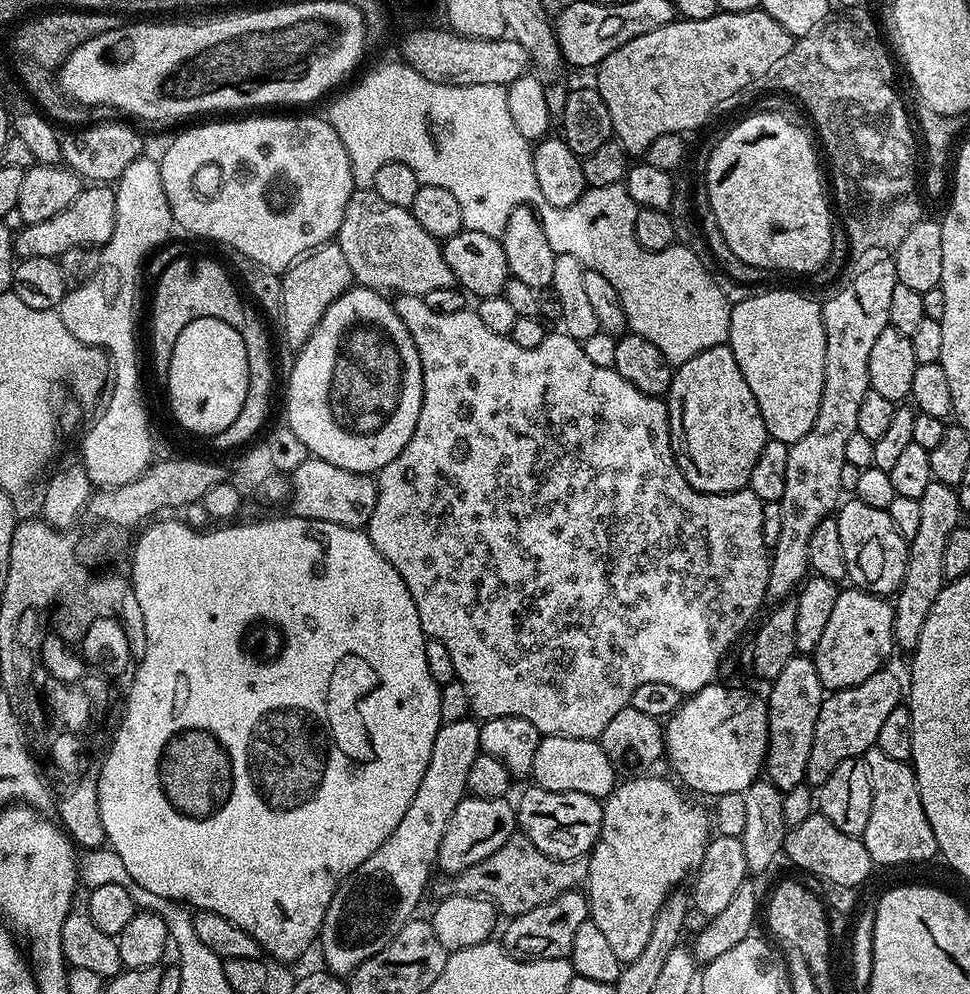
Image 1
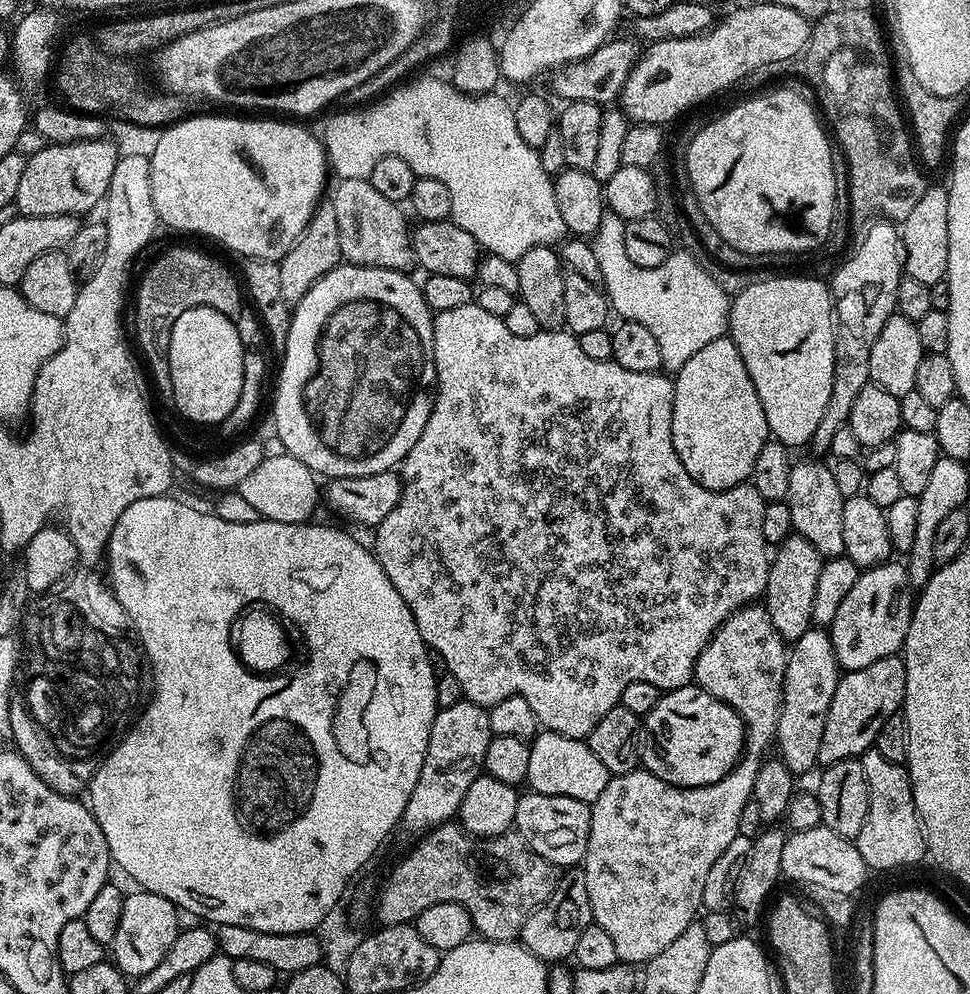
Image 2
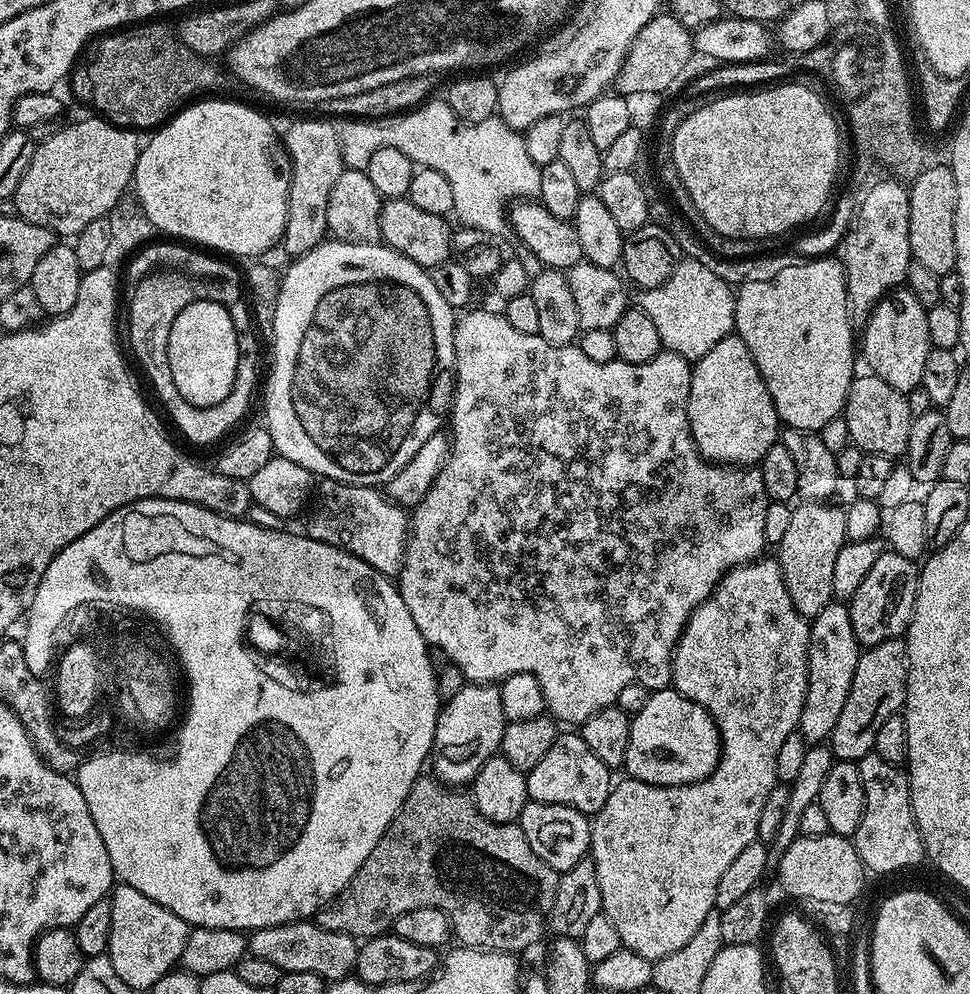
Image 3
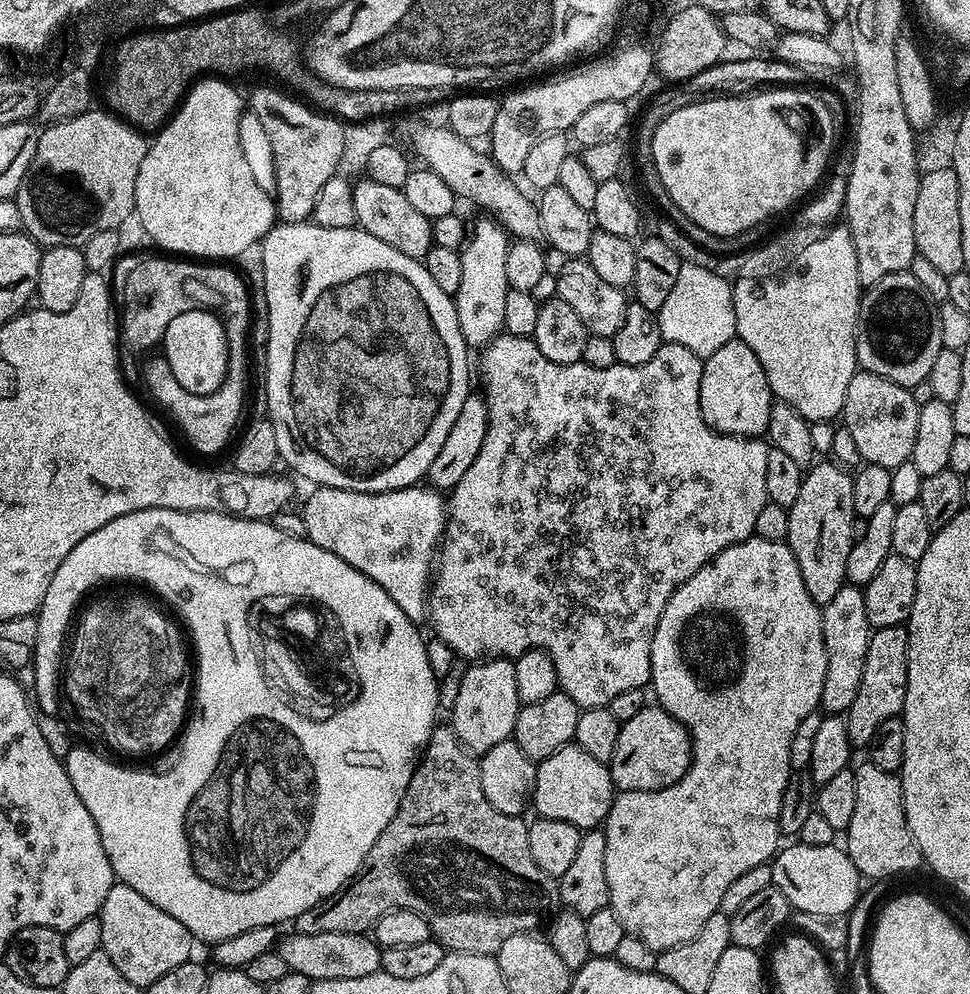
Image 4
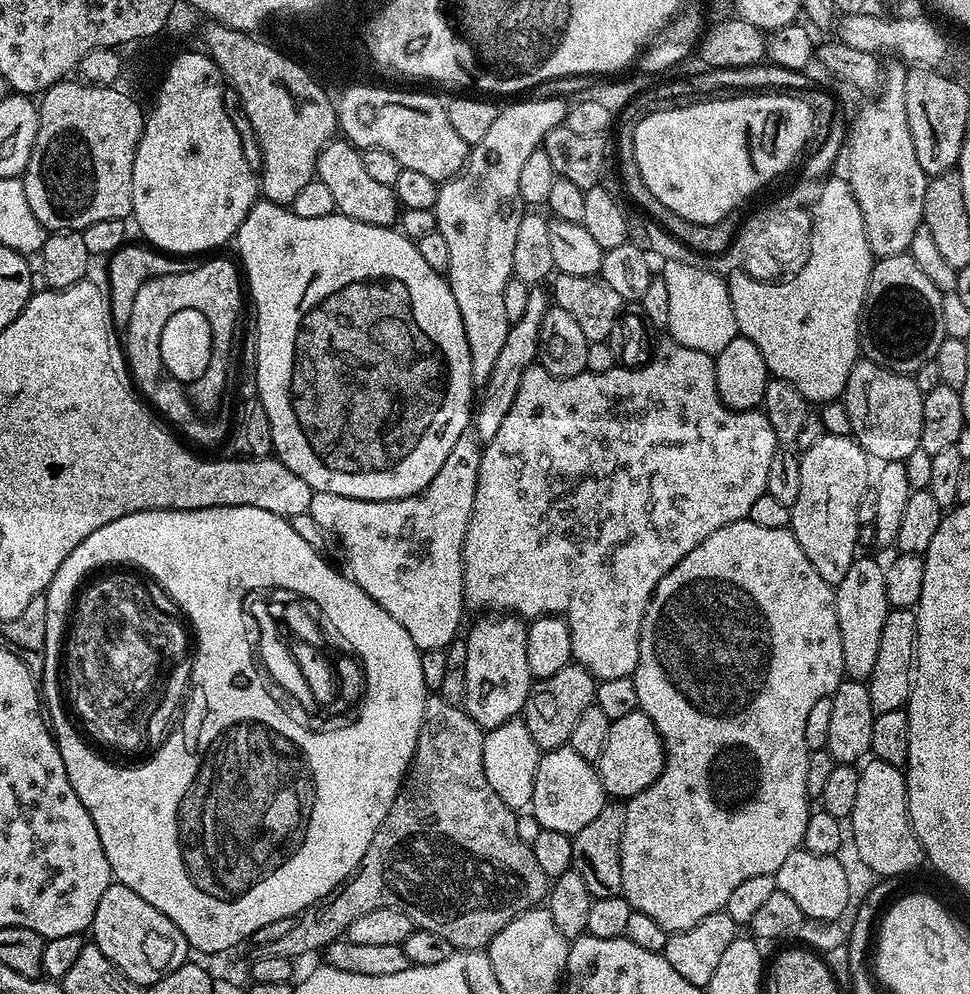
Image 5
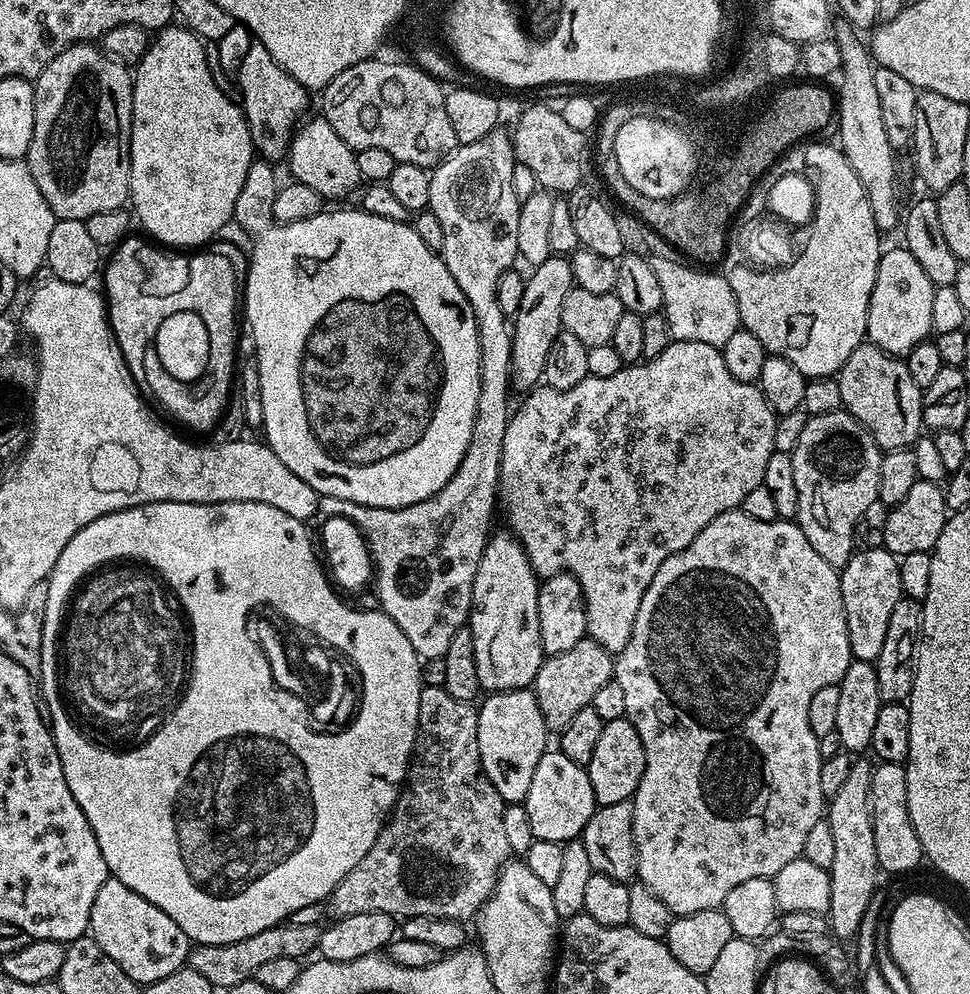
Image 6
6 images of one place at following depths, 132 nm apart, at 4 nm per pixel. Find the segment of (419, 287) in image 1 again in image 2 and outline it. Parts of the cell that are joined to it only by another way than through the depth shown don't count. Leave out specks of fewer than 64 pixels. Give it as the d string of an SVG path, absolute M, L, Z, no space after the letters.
M340 180L337 185L330 202L334 206L334 218L338 218L341 257L349 264L408 272L413 267L414 257L410 228L404 225L404 212L400 209L403 207L395 200L382 198L369 180Z

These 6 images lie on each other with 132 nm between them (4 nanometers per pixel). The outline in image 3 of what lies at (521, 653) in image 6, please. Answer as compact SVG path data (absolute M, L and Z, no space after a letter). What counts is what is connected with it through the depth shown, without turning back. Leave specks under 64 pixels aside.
M465 683L454 698L443 701L436 719L430 753L430 768L436 779L449 786L471 785L484 763L499 753L505 723L499 687L496 684Z

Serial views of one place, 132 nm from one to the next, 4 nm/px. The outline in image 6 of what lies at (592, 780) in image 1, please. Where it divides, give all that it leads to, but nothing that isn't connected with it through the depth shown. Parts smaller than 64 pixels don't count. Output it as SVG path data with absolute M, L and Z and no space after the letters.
M549 750L538 758L530 790L522 802L524 816L528 819L528 828L538 840L549 840L555 844L564 844L577 839L583 833L586 822L597 810L594 798L594 786L590 786L588 769L578 762L570 762L566 754L558 750Z

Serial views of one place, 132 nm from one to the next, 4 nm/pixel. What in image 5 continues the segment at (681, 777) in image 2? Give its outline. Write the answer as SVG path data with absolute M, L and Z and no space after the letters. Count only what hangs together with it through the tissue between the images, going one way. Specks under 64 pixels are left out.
M638 710L612 722L610 734L606 734L606 746L599 760L595 761L595 766L609 797L631 798L660 777L664 769L664 757L664 736L645 712Z

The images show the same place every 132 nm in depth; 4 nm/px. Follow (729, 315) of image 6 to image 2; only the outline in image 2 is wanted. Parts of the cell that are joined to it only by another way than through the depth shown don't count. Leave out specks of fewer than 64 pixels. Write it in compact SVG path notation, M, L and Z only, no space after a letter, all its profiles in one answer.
M605 211L595 236L591 237L594 258L598 258L598 270L602 270L600 284L611 311L615 315L617 312L621 321L638 322L650 330L662 353L663 367L675 374L702 346L727 333L730 298L686 251L673 251L662 266L634 266L634 262L626 258L625 223L620 216Z

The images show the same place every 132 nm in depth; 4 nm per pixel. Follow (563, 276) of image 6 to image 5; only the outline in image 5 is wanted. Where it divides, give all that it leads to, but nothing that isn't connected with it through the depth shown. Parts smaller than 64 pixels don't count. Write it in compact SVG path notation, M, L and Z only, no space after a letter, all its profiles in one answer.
M536 286L530 291L530 299L526 301L526 314L518 318L518 322L509 324L506 334L506 343L498 353L498 359L494 362L494 371L490 378L482 386L478 396L478 411L474 416L474 431L481 442L487 442L498 434L506 414L510 414L510 406L514 406L514 398L518 394L518 386L522 382L522 374L531 364L537 363L540 351L540 331L542 330L542 318L550 307L550 296L543 287Z

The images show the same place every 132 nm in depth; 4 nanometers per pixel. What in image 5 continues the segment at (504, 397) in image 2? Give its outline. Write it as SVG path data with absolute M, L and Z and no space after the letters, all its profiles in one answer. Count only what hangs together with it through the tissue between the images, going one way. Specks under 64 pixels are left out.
M675 342L667 343L657 350L656 357L653 360L651 357L651 359L639 366L617 366L606 370L606 374L594 374L585 370L578 373L577 376L555 376L554 374L550 374L550 370L543 368L540 363L531 364L526 370L526 374L522 374L522 382L518 386L518 394L514 398L514 406L510 406L510 414L506 414L501 428L498 429L498 434L494 434L494 438L483 445L480 453L478 486L474 490L474 510L470 514L470 522L468 523L466 538L464 539L465 605L469 609L488 608L484 610L491 610L496 614L515 614L528 622L538 619L539 616L559 616L563 618L570 630L573 661L582 665L591 676L596 677L597 681L609 680L610 678L626 678L636 671L638 658L640 657L640 631L642 630L642 622L644 621L648 604L652 600L652 592L658 586L658 582L662 582L662 578L666 574L670 574L670 570L674 566L678 566L678 562L682 562L682 558L686 558L686 554L690 554L690 550L694 550L694 546L706 542L706 538L710 538L710 534L714 534L714 530L722 530L722 526L726 526L730 522L738 522L739 520L746 520L748 518L750 506L754 506L754 501L759 496L767 493L767 475L769 473L770 462L773 461L778 451L778 441L774 434L774 426L770 426L770 422L764 416L763 411L733 412L731 408L724 405L722 398L718 394L718 386L716 385L716 361L713 357L708 356L702 350L690 350L690 346L682 346Z

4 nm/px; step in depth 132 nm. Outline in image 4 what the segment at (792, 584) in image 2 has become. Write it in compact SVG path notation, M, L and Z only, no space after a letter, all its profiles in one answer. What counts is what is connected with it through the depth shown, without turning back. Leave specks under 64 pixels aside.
M835 462L828 464L813 463L811 467L803 473L801 482L801 493L797 500L788 508L790 518L790 530L786 541L788 548L794 554L798 562L798 570L802 574L802 582L806 582L806 590L814 602L821 606L826 605L838 590L846 584L846 558L850 558L852 549L852 535L850 526L857 516L854 510L854 486L853 477L844 472L845 469Z

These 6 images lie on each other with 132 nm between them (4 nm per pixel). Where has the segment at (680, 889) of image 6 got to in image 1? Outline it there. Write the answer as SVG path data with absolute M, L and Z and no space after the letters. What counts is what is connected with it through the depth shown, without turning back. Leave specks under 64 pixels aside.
M645 774L643 776L633 776L625 779L623 782L617 783L616 787L612 789L611 796L603 801L604 813L602 814L602 826L596 839L596 845L592 847L591 853L587 857L588 879L586 881L586 895L588 897L590 919L594 922L594 926L598 926L598 930L602 930L602 935L606 937L613 954L620 959L621 965L630 963L634 958L638 958L638 954L642 954L647 940L650 939L650 930L654 930L654 918L658 914L658 910L664 905L666 898L671 896L674 890L679 889L683 885L680 883L684 879L687 881L693 875L694 870L699 868L702 862L702 854L706 850L710 839L709 809L707 807L703 808L700 804L695 804L692 800L687 800L683 796L685 793L675 783L672 785L670 781L663 780L662 777L656 775Z

